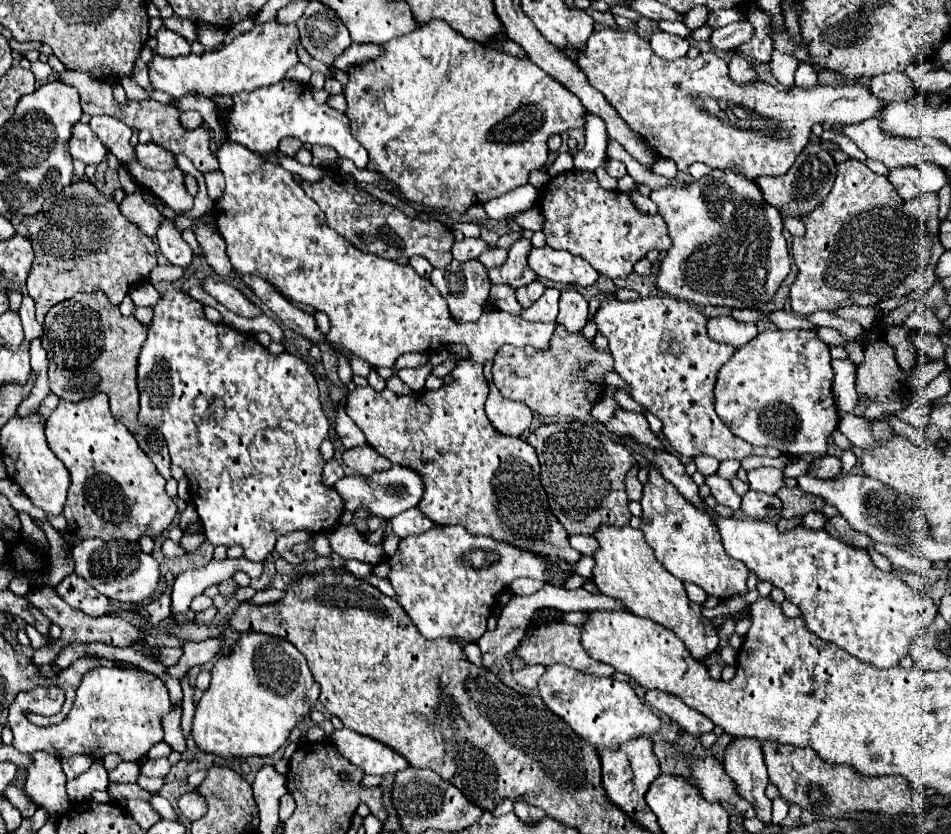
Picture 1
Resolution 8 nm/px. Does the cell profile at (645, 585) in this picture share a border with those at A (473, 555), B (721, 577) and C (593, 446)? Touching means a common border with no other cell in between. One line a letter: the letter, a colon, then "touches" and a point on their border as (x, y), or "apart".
A: touches (593, 565)
B: touches (657, 559)
C: touches (610, 524)

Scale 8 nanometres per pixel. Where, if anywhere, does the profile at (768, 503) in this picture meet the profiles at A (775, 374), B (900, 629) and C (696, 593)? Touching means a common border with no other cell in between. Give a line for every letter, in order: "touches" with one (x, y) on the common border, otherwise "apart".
A: apart
B: touches (760, 519)
C: apart

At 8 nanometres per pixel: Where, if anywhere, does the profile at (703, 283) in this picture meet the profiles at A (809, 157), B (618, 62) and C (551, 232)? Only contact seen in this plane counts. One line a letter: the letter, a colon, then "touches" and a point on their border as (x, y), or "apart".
A: touches (768, 201)
B: touches (735, 168)
C: touches (667, 230)

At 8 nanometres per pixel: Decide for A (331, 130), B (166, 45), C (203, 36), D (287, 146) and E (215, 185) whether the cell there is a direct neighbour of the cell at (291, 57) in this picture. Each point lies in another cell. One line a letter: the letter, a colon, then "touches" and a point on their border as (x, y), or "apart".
A: touches (258, 87)
B: touches (169, 57)
C: touches (214, 50)
D: apart
E: apart

